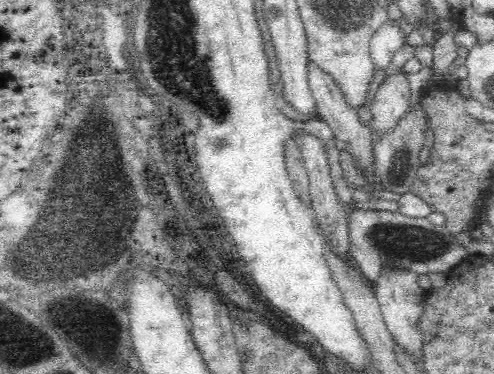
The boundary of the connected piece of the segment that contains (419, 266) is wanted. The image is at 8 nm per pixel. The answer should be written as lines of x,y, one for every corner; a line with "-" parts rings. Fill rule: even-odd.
358,208
354,211
348,211
349,224
349,245
347,252
351,258
362,269
367,280
374,284
380,272
382,263
384,265
390,261
392,265
412,269
418,274
427,274
427,272
448,272
452,267
460,264
468,256
468,250
456,240
446,224
432,224
427,217
410,217
400,212
388,212
387,210
368,210
367,208

